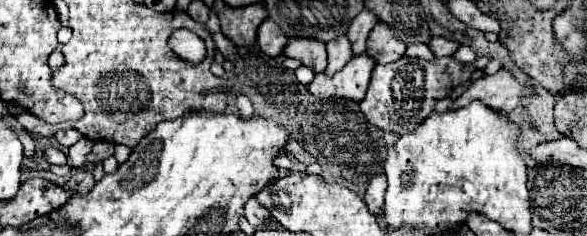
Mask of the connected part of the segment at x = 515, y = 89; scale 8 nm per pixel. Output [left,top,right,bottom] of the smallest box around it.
[452,69,522,115]

